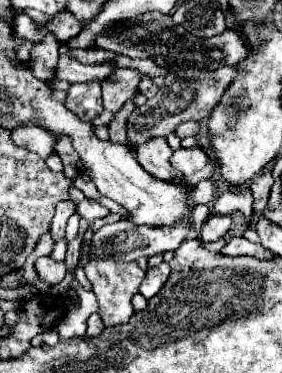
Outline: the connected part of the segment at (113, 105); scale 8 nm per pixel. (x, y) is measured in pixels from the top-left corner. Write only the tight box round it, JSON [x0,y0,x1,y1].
[101,68,141,112]

